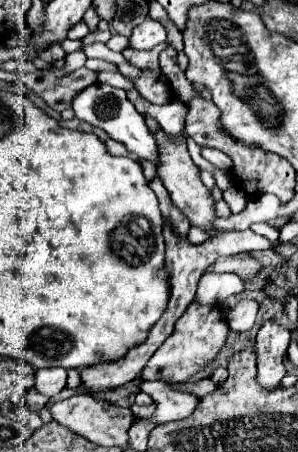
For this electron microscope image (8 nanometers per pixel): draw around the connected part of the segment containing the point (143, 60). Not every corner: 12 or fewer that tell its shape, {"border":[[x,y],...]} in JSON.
{"border":[[167,42],[151,50],[125,48],[123,58],[141,70],[161,72],[157,56]]}

